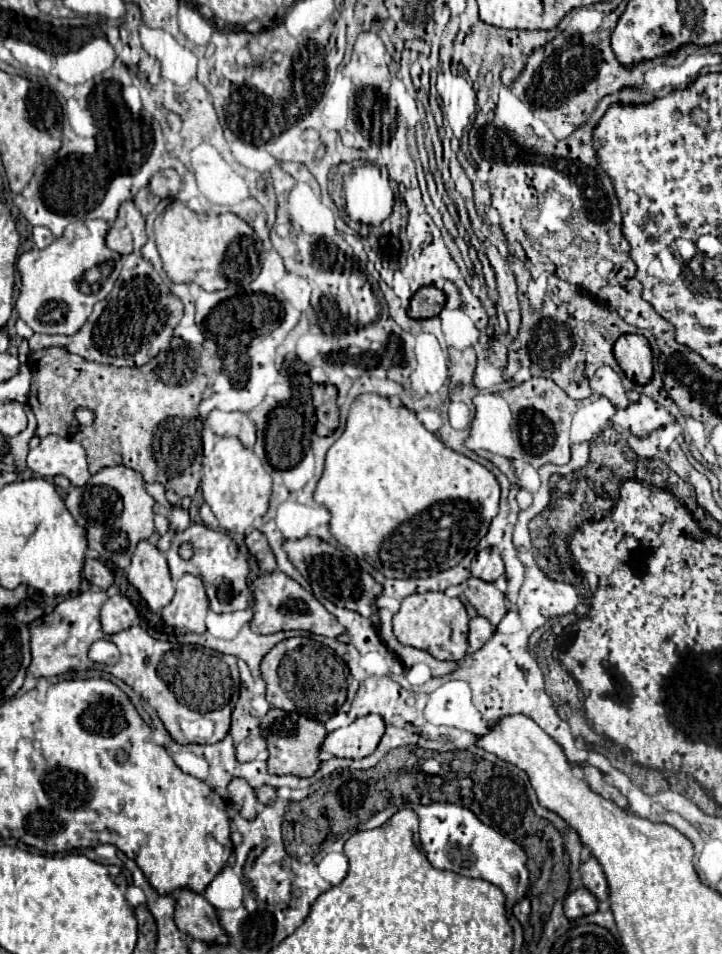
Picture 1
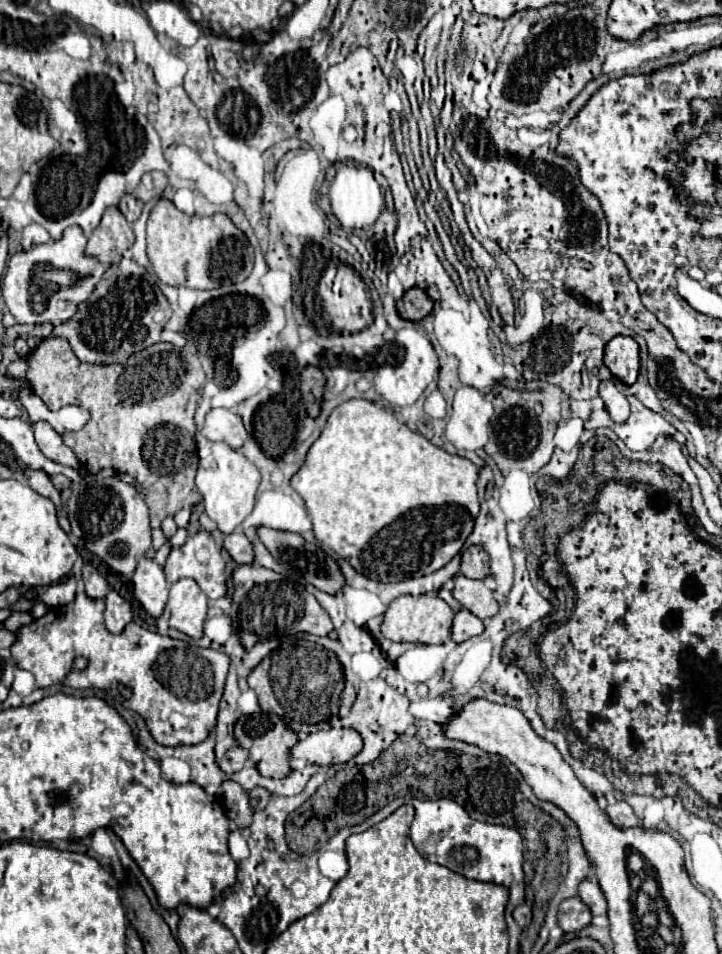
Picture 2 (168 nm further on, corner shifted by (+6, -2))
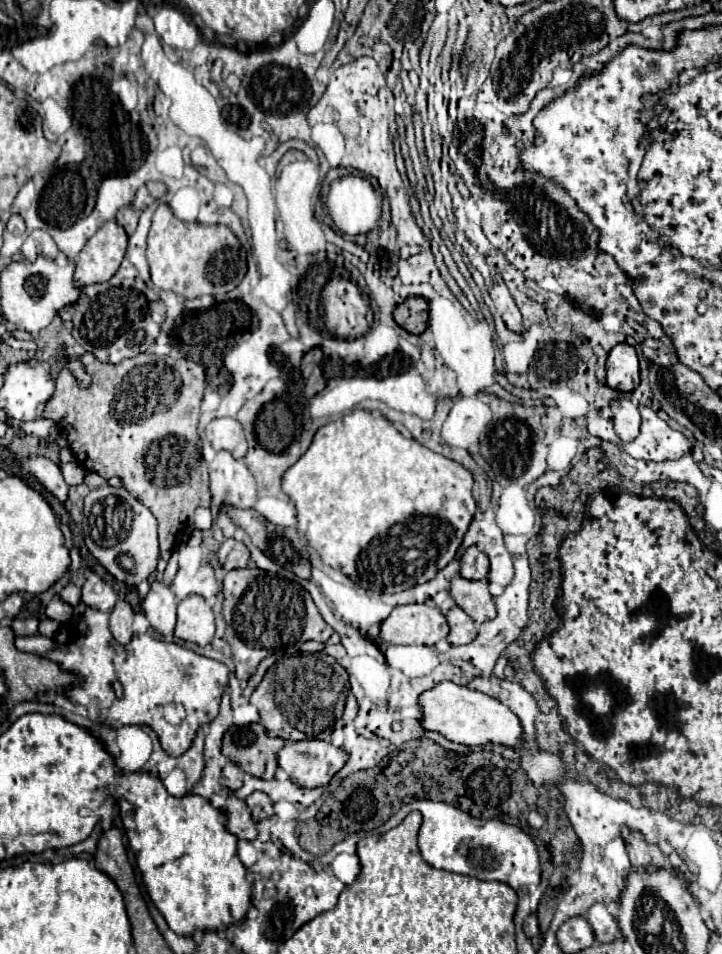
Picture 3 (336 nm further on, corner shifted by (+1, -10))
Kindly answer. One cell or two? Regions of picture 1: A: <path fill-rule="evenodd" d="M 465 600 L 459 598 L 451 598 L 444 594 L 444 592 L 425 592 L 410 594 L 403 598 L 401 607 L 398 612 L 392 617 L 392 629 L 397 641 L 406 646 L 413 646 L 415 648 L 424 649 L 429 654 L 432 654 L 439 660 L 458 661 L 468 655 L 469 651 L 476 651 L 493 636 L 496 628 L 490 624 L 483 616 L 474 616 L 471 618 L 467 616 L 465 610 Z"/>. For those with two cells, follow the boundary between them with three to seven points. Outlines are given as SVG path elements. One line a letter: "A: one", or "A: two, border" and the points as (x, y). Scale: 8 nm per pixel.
A: two, border (469, 618), (466, 636), (469, 650)

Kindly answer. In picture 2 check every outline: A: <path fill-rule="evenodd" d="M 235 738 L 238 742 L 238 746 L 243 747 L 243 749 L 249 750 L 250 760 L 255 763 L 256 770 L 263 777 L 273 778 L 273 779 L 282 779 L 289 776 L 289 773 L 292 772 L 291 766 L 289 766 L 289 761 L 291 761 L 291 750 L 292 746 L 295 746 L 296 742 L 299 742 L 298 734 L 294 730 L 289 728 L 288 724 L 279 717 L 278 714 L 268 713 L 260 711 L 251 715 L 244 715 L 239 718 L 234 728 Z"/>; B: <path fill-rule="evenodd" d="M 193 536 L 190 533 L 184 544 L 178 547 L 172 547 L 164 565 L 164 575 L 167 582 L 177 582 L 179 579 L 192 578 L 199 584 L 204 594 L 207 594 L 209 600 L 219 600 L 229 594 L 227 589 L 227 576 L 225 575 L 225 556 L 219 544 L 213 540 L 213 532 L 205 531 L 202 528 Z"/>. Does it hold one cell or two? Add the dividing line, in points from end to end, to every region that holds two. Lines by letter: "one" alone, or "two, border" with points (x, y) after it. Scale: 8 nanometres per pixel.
A: one
B: one

